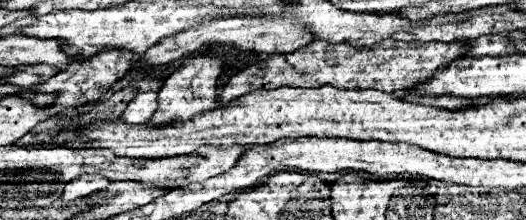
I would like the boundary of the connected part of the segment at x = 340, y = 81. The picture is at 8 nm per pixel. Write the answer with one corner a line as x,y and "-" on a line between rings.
386,39
374,47
350,47
348,43
322,43
312,41
310,45
294,51
294,53
274,53
270,57
260,59
258,63
248,65
230,77
228,85
220,95
220,103
230,103
244,93
256,89
276,89
276,87
324,87
332,85
338,89
358,89
370,87
384,93
394,93
402,89
414,87
414,83
422,83
434,77
438,67
452,63
454,59
464,55
464,45
470,41
452,41
452,43
394,43
394,39

